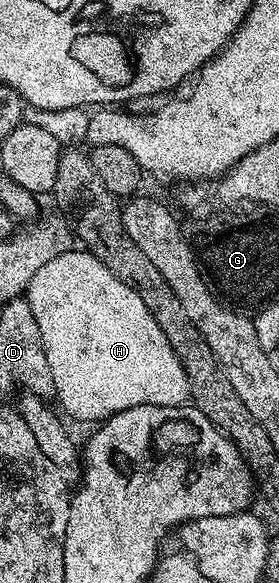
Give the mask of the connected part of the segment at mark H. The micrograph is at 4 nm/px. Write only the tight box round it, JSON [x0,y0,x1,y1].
[26,252,189,422]

